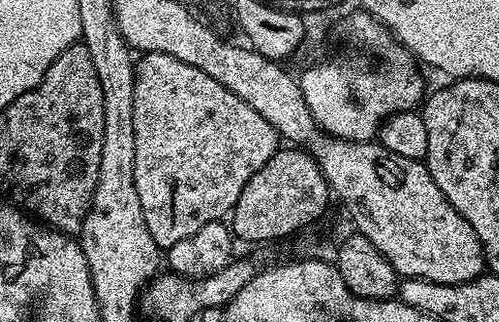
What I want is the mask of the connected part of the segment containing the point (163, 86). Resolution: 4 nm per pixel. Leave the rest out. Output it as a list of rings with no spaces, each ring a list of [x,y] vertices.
[[[142,54],[135,68],[135,182],[140,205],[153,240],[161,248],[180,244],[192,232],[200,232],[204,224],[225,219],[240,200],[244,184],[280,149],[278,130],[252,108],[236,92],[228,92],[220,80],[212,80],[208,72],[176,60],[167,54]]]

